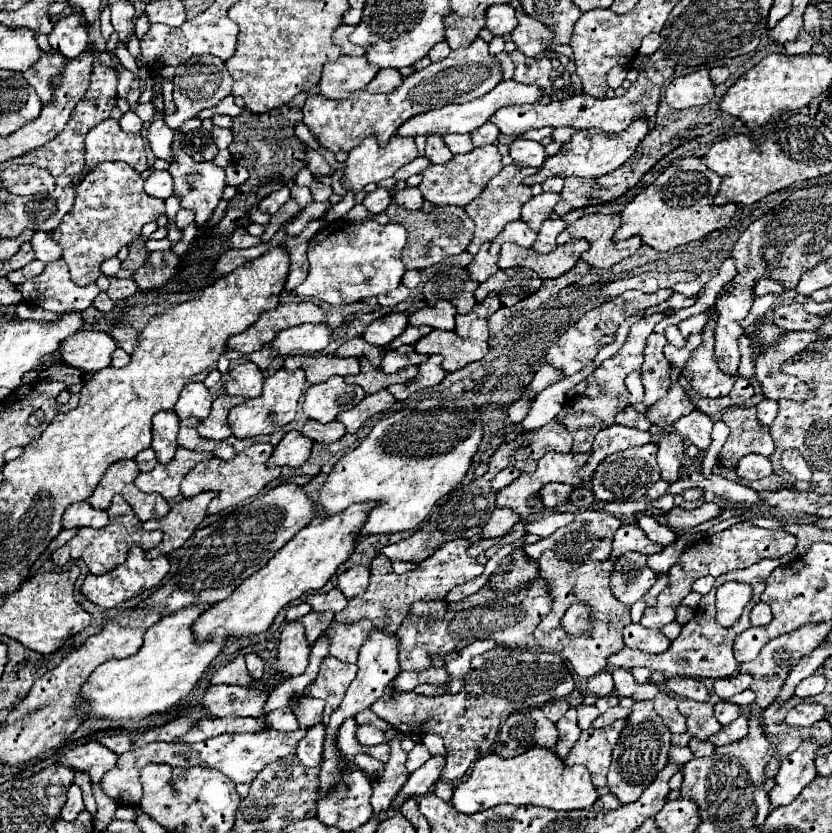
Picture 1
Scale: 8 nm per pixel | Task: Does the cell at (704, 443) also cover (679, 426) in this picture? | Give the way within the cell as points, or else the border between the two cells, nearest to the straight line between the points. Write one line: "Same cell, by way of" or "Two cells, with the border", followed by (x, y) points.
Same cell, by way of (692, 432)

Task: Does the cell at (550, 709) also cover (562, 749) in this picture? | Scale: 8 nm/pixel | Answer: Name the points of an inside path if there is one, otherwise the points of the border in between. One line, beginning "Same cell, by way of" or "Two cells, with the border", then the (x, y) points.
Two cells, with the border (556, 723), (566, 714), (566, 711), (568, 711), (568, 709), (570, 709), (571, 707)

